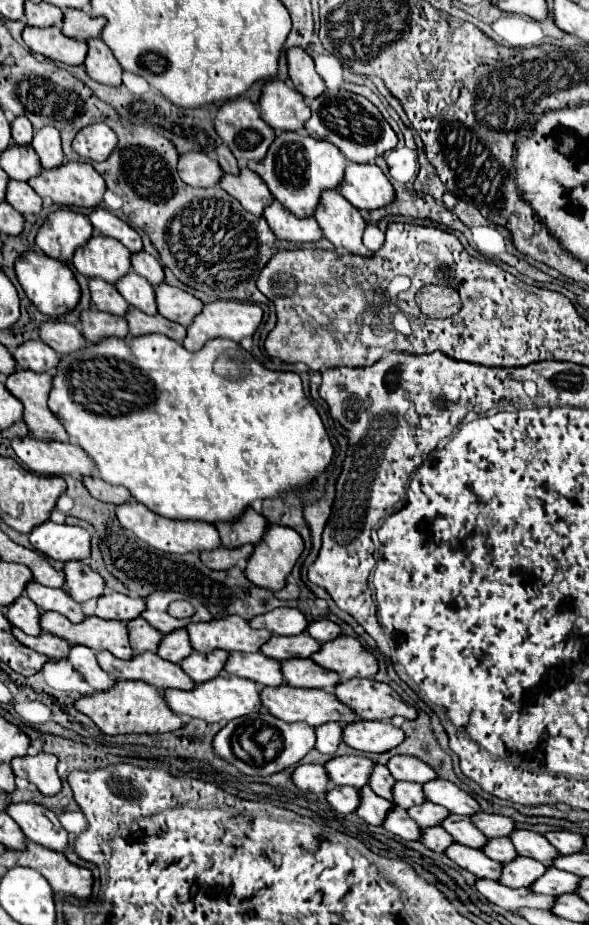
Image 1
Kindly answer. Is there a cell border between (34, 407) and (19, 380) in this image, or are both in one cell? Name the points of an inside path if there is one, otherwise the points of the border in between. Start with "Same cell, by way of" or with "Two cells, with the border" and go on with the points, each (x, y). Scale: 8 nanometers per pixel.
Same cell, by way of (33, 407)

